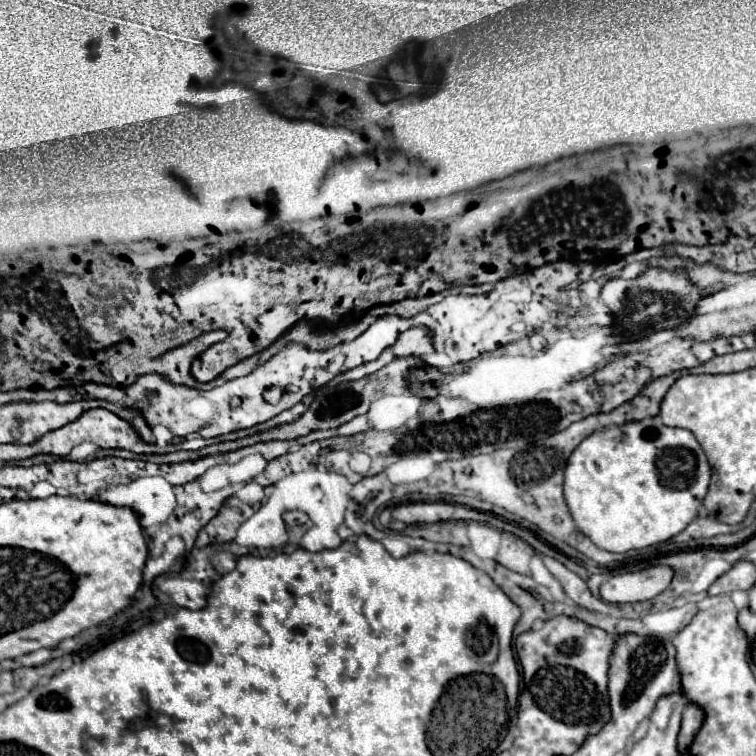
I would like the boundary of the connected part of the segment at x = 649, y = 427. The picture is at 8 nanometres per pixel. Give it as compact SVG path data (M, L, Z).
M658 417L588 435L570 455L564 499L576 527L600 549L626 553L664 543L696 517L710 487L710 463L688 429L666 427Z

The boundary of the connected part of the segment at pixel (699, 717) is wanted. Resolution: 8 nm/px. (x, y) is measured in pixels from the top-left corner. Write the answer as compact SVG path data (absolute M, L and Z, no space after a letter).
M688 705L686 711L684 711L684 717L682 717L682 729L680 729L680 735L678 735L678 749L684 753L690 749L692 741L694 741L694 735L696 731L702 727L704 723L704 711L698 707L698 705Z

